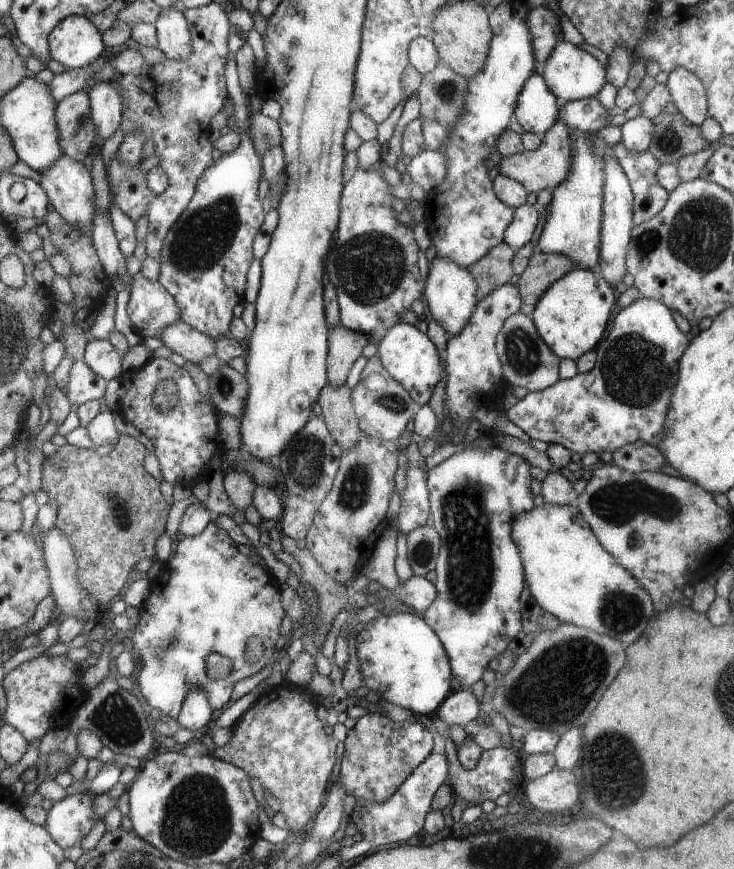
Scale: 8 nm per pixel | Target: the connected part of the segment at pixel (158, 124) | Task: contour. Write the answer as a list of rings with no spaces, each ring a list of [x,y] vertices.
[[[209,3],[197,8],[185,9],[182,13],[189,24],[190,37],[193,42],[191,54],[185,60],[169,60],[163,58],[157,64],[147,64],[145,58],[141,56],[138,50],[124,49],[115,55],[110,64],[117,71],[117,80],[115,86],[119,86],[119,94],[123,96],[123,120],[120,128],[123,136],[139,134],[144,142],[153,144],[153,153],[157,154],[157,164],[163,168],[167,176],[169,186],[160,194],[155,196],[151,206],[147,209],[148,225],[147,234],[145,235],[145,254],[153,260],[158,260],[161,252],[163,241],[174,222],[178,220],[179,214],[190,202],[194,194],[195,185],[198,178],[211,163],[213,156],[213,144],[209,142],[209,120],[217,110],[221,108],[225,100],[225,58],[227,58],[227,16],[223,12],[220,3]]]

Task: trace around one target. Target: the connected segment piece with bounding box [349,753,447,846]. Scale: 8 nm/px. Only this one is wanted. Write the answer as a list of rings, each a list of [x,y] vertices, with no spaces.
[[[431,754],[387,800],[369,802],[363,798],[356,799],[353,802],[349,821],[363,836],[365,834],[367,840],[373,840],[373,844],[377,844],[377,846],[397,844],[397,842],[404,843],[423,828],[426,814],[430,812],[431,802],[434,800],[434,794],[438,792],[446,775],[447,759],[445,754]]]

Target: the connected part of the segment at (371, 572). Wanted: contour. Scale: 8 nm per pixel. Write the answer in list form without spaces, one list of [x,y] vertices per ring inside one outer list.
[[[393,527],[384,530],[366,563],[365,578],[371,580],[374,587],[386,592],[397,587],[399,582],[393,566],[398,532]]]

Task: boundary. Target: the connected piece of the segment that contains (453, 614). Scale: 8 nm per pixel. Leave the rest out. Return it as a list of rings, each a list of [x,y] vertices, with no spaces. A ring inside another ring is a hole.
[[[496,445],[487,450],[471,447],[455,452],[427,474],[431,524],[442,540],[439,541],[435,565],[436,595],[423,612],[423,622],[438,635],[450,659],[451,674],[461,686],[470,687],[473,682],[481,680],[481,672],[485,666],[489,668],[489,660],[501,654],[521,630],[519,594],[526,578],[523,578],[522,555],[511,538],[511,530],[515,518],[533,508],[529,484],[529,464],[521,456]]]

